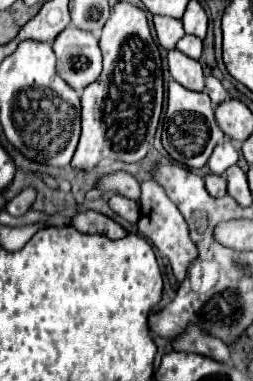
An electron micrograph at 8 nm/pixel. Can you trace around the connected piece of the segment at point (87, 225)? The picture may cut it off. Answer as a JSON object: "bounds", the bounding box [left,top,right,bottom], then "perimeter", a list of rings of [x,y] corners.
{"bounds":[71,210,127,240],"perimeter":[[[87,210],[87,212],[77,214],[75,220],[71,220],[71,224],[79,232],[83,232],[83,234],[103,234],[103,236],[109,236],[113,240],[127,236],[127,232],[125,232],[123,226],[119,226],[109,216],[99,214],[99,212],[93,212],[93,210]]]}

